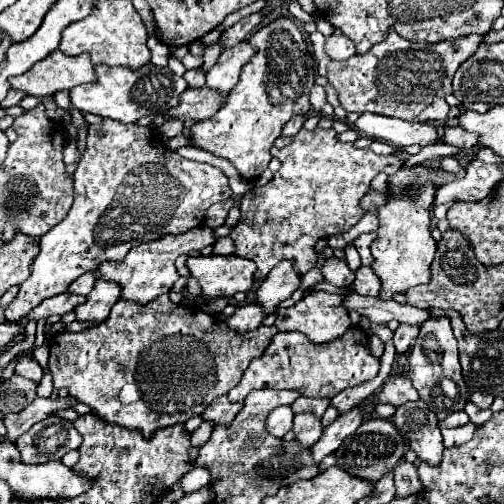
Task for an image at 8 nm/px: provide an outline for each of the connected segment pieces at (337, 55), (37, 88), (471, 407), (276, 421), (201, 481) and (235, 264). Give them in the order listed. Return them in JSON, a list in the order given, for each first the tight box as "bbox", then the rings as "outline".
[{"bbox":[325,34,355,60],"outline":[[[331,34],[325,42],[325,52],[331,60],[347,60],[355,54],[355,44],[343,34]]]},{"bbox":[9,50,95,96],"outline":[[[55,50],[45,60],[37,62],[29,72],[21,76],[13,76],[9,80],[11,88],[23,90],[31,96],[51,96],[61,90],[71,90],[79,84],[95,82],[95,70],[89,54],[81,54],[75,58],[63,56],[63,52]]]},{"bbox":[465,404,491,426],"outline":[[[467,404],[465,406],[465,412],[467,412],[467,416],[471,418],[471,422],[475,424],[475,426],[481,426],[481,424],[485,424],[489,418],[491,418],[491,410],[481,410],[481,408],[477,408],[475,404]]]},{"bbox":[267,406,293,438],"outline":[[[279,406],[275,408],[269,418],[267,418],[267,430],[277,436],[277,438],[283,438],[291,428],[293,428],[293,410],[291,406]]]},{"bbox":[181,468,209,494],"outline":[[[193,468],[191,472],[187,472],[183,478],[181,478],[181,486],[183,490],[189,494],[189,492],[195,492],[203,486],[209,484],[209,470],[207,468]]]},{"bbox":[187,256,255,298],"outline":[[[197,256],[187,258],[187,268],[193,278],[201,282],[207,298],[231,296],[235,292],[249,292],[253,288],[255,264],[237,256]]]}]

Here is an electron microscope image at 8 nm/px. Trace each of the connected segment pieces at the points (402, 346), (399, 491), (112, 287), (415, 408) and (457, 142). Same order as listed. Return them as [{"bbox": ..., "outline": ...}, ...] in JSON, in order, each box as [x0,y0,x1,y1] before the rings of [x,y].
[{"bbox":[393,326,417,354],"outline":[[[399,326],[395,336],[393,336],[393,342],[395,342],[395,348],[397,348],[397,354],[405,354],[409,350],[409,346],[413,344],[413,340],[417,338],[417,328],[413,326]]]},{"bbox":[393,460,423,498],"outline":[[[403,460],[403,462],[393,470],[393,474],[396,488],[395,496],[397,498],[405,498],[423,490],[417,470],[415,470],[415,466],[413,466],[411,462]]]},{"bbox":[75,280,121,320],"outline":[[[95,280],[93,290],[87,296],[87,302],[81,304],[79,308],[75,308],[77,312],[77,320],[107,320],[113,304],[121,300],[121,286],[113,284],[109,280]]]},{"bbox":[391,400,445,464],"outline":[[[421,400],[409,402],[397,408],[391,422],[409,438],[409,446],[421,462],[441,464],[445,446],[437,418],[427,410],[427,404],[421,404]]]},{"bbox":[443,126,479,150],"outline":[[[447,126],[445,128],[445,134],[443,134],[443,140],[447,144],[457,146],[457,148],[463,148],[463,150],[469,150],[469,148],[473,148],[473,146],[479,144],[479,136],[465,132],[461,126],[455,126],[455,128]]]}]

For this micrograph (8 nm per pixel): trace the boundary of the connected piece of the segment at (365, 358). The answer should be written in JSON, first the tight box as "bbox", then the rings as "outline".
{"bbox":[229,326,379,400],"outline":[[[359,326],[349,328],[341,338],[325,344],[313,344],[301,332],[279,332],[277,336],[273,336],[265,354],[249,364],[249,368],[241,376],[241,382],[229,392],[229,400],[245,400],[249,392],[259,388],[299,390],[309,398],[333,398],[341,390],[377,376],[379,358],[369,352],[367,342],[369,338]]]}

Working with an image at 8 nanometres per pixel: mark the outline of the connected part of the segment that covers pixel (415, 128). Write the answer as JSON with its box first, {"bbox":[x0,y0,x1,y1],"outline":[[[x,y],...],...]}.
{"bbox":[357,112,439,148],"outline":[[[367,112],[367,118],[361,116],[357,126],[365,128],[367,120],[367,136],[373,140],[383,140],[395,148],[403,148],[409,144],[419,144],[419,146],[429,146],[439,140],[437,130],[427,124],[419,122],[405,122],[399,118],[387,118],[379,114]]]}

